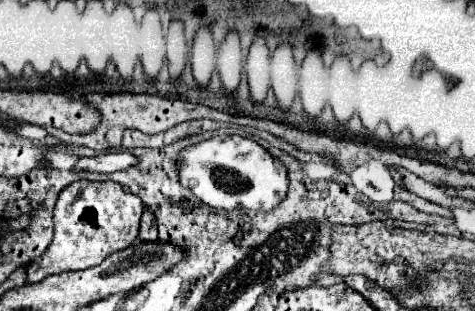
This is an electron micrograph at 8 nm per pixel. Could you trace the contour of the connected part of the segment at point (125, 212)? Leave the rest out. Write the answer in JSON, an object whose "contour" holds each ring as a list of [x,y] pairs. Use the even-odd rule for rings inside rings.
{"contour":[[[74,181],[58,197],[54,209],[54,241],[38,259],[26,267],[26,281],[38,283],[48,275],[64,271],[80,271],[100,265],[108,255],[128,247],[138,237],[142,201],[126,193],[118,183],[94,183]]]}

